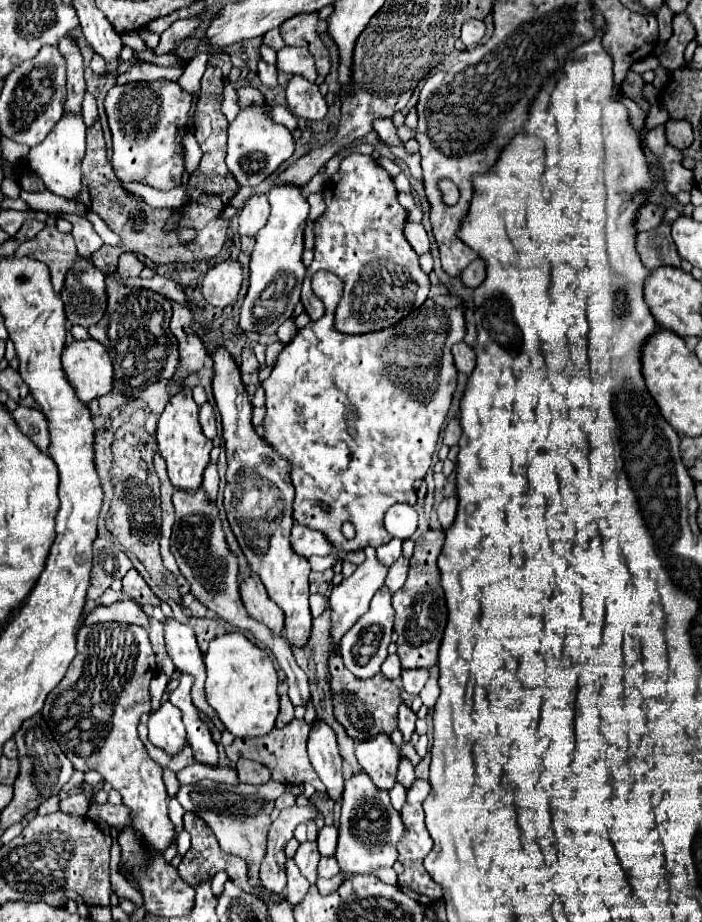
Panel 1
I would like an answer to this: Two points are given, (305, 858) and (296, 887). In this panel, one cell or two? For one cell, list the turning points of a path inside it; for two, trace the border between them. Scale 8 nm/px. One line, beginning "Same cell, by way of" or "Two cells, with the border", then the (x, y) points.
Two cells, with the border (294, 858), (295, 864), (297, 864), (300, 873), (303, 876), (305, 876), (305, 878), (307, 878), (307, 880), (312, 885)

